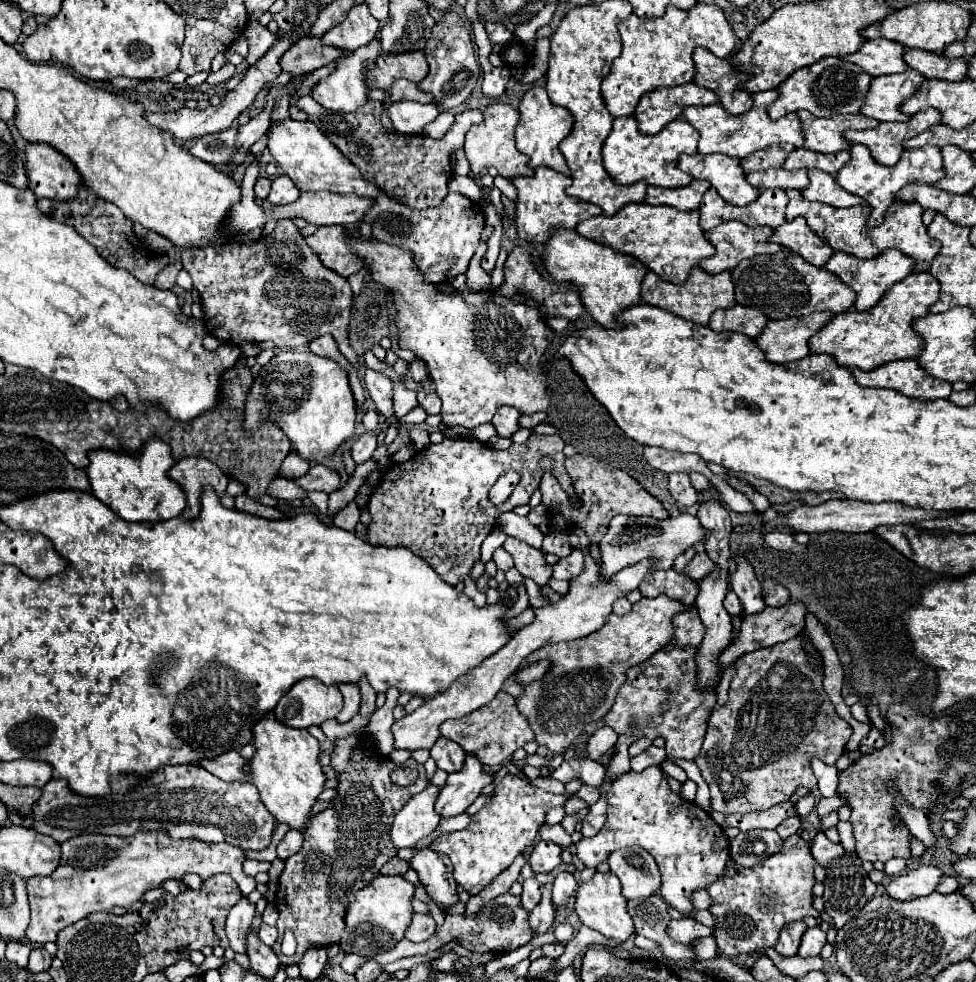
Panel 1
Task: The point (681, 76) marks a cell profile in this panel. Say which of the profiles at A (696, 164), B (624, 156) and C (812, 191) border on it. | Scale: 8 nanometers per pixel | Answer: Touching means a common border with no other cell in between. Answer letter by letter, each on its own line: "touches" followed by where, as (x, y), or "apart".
A: apart
B: touches (624, 115)
C: apart

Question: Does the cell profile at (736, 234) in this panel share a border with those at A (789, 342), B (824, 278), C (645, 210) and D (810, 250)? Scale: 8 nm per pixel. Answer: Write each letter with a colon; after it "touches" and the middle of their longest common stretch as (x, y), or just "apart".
A: apart
B: touches (755, 256)
C: touches (712, 244)
D: touches (774, 241)

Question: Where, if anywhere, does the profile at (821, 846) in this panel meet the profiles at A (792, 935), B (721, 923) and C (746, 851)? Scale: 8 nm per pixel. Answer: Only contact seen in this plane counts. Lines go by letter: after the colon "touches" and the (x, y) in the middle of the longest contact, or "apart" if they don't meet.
A: apart
B: touches (812, 854)
C: apart

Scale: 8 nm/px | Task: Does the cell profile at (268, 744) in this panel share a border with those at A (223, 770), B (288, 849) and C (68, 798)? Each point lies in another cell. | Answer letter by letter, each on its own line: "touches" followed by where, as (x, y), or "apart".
A: touches (248, 771)
B: touches (297, 829)
C: touches (264, 804)

